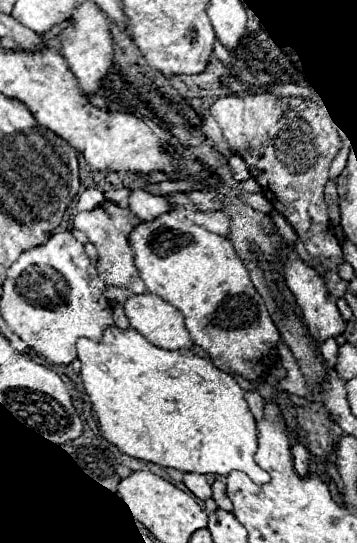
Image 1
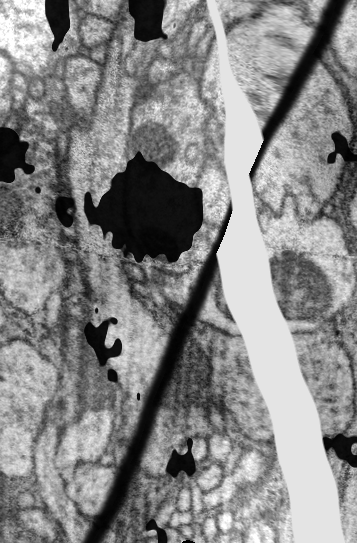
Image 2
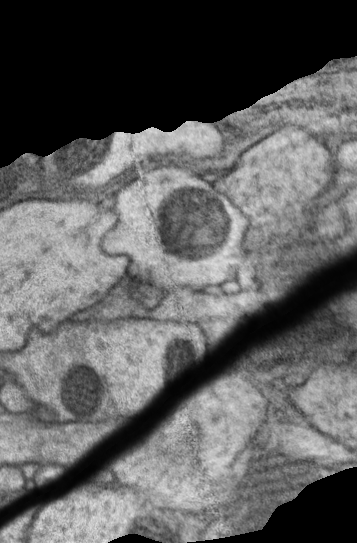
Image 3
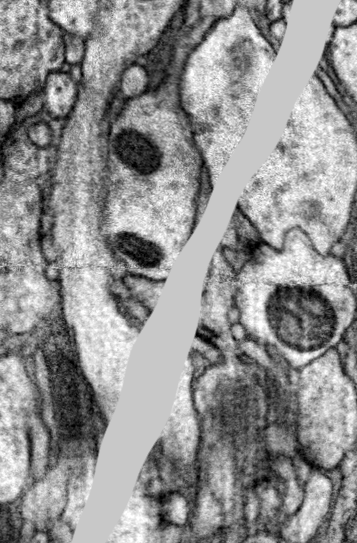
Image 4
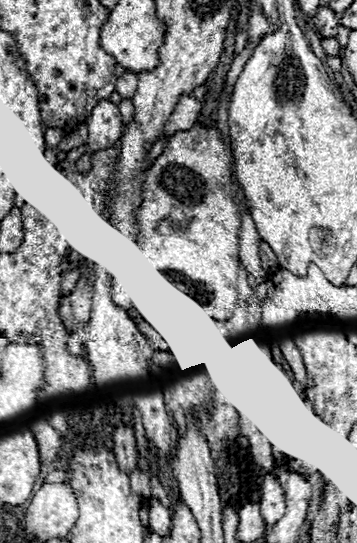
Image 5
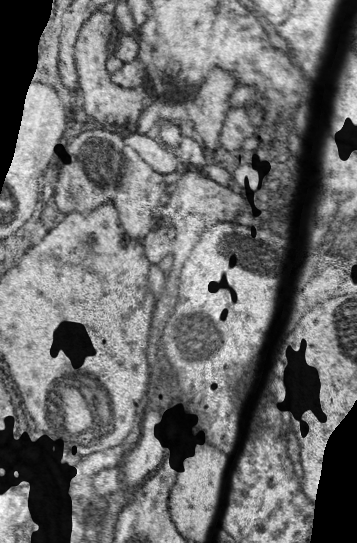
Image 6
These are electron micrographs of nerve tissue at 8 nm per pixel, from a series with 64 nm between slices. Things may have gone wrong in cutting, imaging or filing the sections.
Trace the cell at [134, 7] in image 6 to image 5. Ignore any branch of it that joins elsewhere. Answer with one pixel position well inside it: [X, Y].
[273, 496]

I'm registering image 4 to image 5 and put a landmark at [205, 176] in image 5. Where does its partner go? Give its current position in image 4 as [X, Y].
[162, 145]

